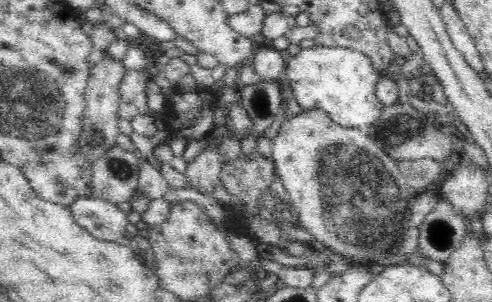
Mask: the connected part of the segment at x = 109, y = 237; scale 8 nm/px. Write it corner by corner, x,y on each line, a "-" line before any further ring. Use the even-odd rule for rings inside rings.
94,197
79,198
70,212
74,222
98,240
117,242
128,236
128,214
115,204

